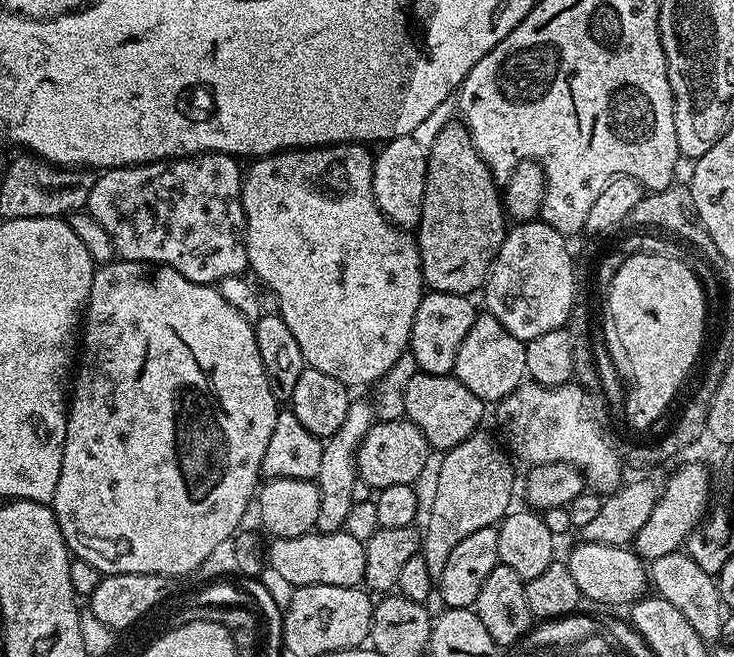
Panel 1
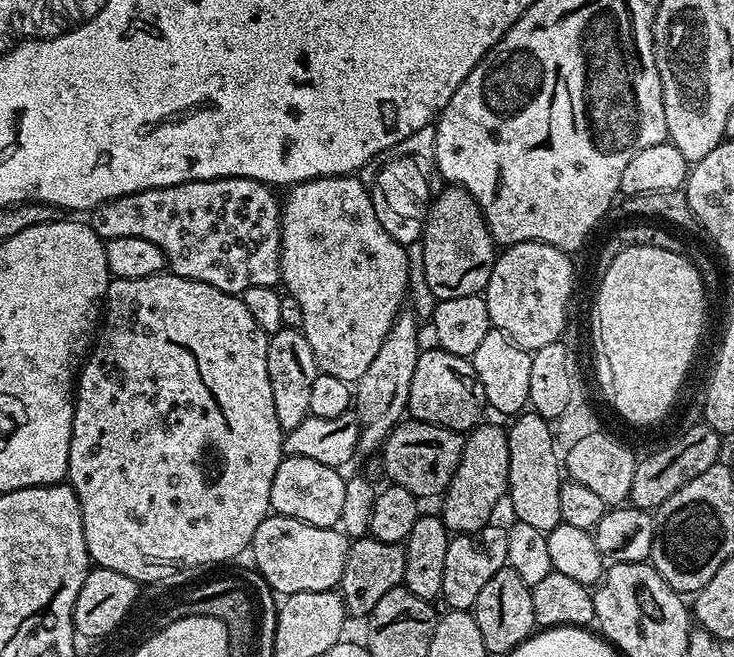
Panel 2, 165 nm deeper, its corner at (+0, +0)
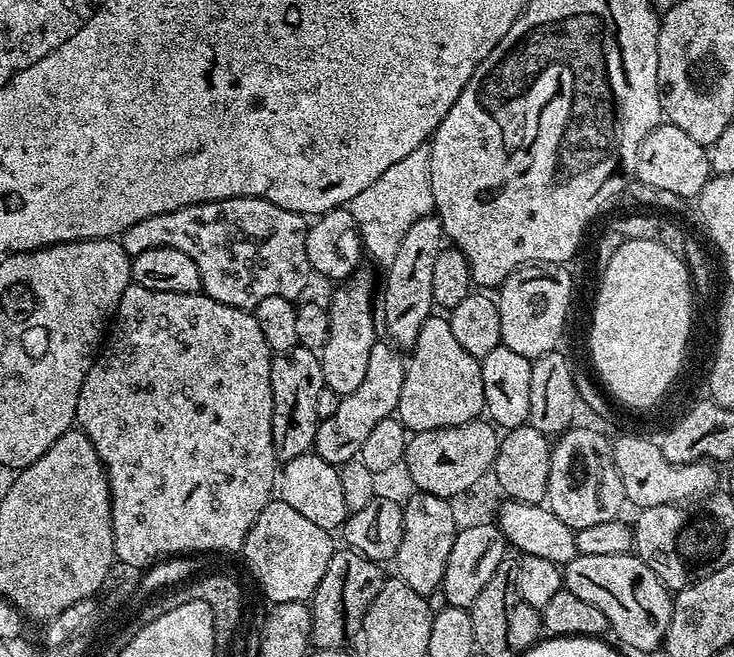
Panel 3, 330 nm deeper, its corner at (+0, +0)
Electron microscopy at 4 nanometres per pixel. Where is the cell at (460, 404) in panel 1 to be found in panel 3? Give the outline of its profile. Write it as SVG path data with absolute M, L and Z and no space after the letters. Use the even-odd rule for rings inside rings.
M440 315L429 316L427 322L422 326L422 330L418 330L416 347L411 349L406 360L402 398L398 398L395 415L412 434L465 424L477 419L485 411L480 360L475 356L466 354L466 350L462 350L460 343L454 339L454 330L450 330L447 315Z

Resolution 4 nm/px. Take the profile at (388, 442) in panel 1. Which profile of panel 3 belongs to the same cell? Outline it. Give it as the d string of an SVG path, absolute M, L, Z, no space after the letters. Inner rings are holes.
M484 418L449 428L418 432L408 441L402 468L408 471L419 491L451 498L470 489L495 465L500 438L496 425Z

